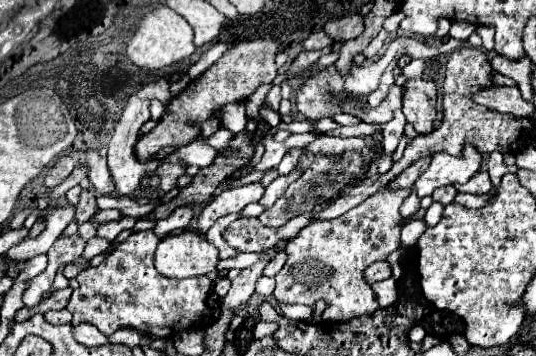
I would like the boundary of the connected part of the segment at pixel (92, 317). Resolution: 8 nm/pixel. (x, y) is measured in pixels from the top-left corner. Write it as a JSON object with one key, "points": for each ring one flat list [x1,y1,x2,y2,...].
{"points":[[153,231,133,233,99,267,81,271,77,275,79,289,73,291,67,305,73,313,71,325,91,323,105,335,111,335,121,327,133,327,141,333,165,339,189,329,201,317,209,315,211,311,207,307,207,297,213,283,205,275,191,279,167,279,157,273,153,265,157,243,159,237,155,237]]}

